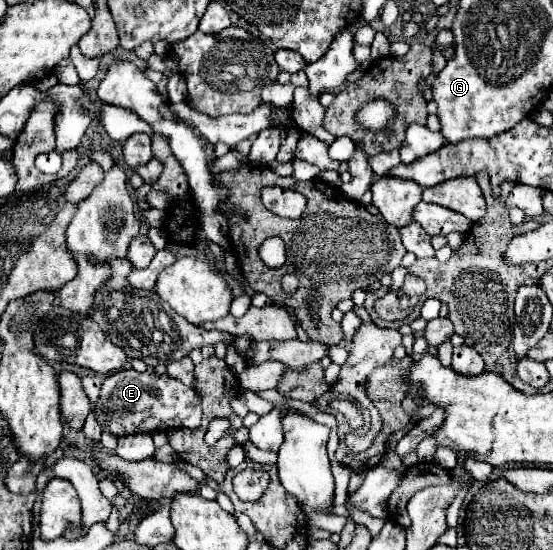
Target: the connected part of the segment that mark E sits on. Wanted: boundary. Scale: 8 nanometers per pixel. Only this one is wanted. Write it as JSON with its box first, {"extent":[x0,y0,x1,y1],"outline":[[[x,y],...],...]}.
{"extent":[96,369,200,437],"outline":[[[134,369],[118,371],[104,379],[98,403],[96,419],[102,431],[122,437],[134,433],[152,433],[168,429],[196,429],[200,425],[200,397],[198,393],[178,379],[158,373],[136,373]]]}

